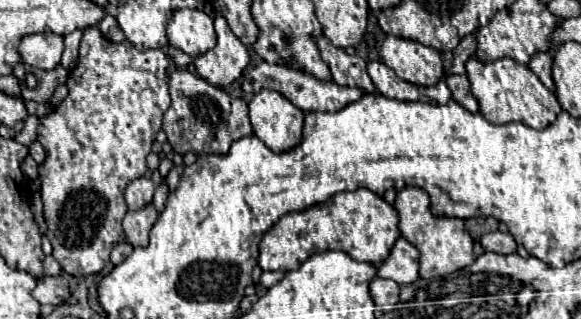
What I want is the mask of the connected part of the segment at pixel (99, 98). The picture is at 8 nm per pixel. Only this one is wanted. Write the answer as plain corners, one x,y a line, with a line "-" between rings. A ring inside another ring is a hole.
86,27
82,41
80,41
80,59
78,65
72,69
66,85
68,85
68,97
46,117
40,119
38,125
38,141
42,143
46,151
46,161
44,161
44,175
42,175
42,201
44,201
44,219
48,225
46,237
52,243
52,255
54,259
62,265
62,269
74,277
86,277
100,273
104,265
110,261
110,251
116,243
122,241
122,219
128,211
126,201
124,201
124,189
130,181
136,177
142,177
148,167
146,167
146,155
150,153
150,145
156,139
156,133
162,127
162,115
170,107
170,95
168,95
168,75
170,75
170,59
160,51
160,49
148,49
148,51
138,51
132,47
132,43
122,41
122,43
112,43
108,41
98,27

